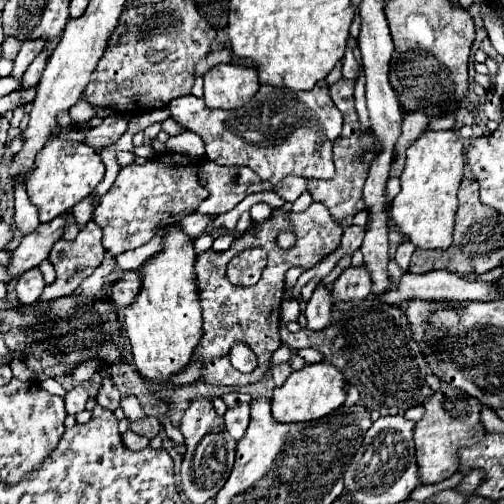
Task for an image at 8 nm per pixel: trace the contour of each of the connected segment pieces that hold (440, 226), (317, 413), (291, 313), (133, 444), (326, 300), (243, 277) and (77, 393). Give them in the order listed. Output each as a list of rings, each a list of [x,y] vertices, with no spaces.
[[[453,129],[427,131],[409,149],[401,173],[401,191],[391,203],[391,219],[419,249],[449,249],[457,211],[457,189],[463,179],[463,143]]]
[[[315,363],[315,365],[305,365],[299,371],[293,371],[283,387],[277,387],[273,391],[273,417],[281,423],[299,423],[299,421],[313,421],[321,419],[335,409],[339,409],[345,403],[347,397],[347,381],[343,373],[329,365],[329,363]]]
[[[297,299],[285,301],[285,303],[281,305],[281,321],[283,321],[283,323],[297,321],[299,313],[301,313],[301,305],[299,305],[299,301],[297,301]]]
[[[127,431],[127,433],[123,435],[123,443],[125,443],[125,447],[129,447],[131,451],[139,451],[139,449],[145,449],[145,447],[149,445],[149,439],[143,437],[143,435],[137,435],[137,433],[133,433],[133,431]]]
[[[317,285],[313,297],[305,305],[309,331],[323,331],[331,325],[331,305],[333,305],[333,295],[329,293],[329,289],[323,285]]]
[[[245,249],[235,255],[227,265],[227,277],[233,285],[255,285],[261,277],[261,271],[267,265],[263,249]]]
[[[75,387],[71,389],[67,395],[65,395],[65,409],[69,415],[75,415],[79,411],[85,409],[85,403],[87,403],[89,395],[87,395],[87,389],[85,387]]]

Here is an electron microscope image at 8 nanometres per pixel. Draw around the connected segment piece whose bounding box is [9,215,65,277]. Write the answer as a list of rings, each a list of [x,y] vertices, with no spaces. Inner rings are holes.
[[[65,215],[55,217],[55,221],[41,223],[35,231],[27,233],[17,251],[13,251],[9,273],[17,277],[19,273],[33,269],[41,261],[45,261],[49,257],[53,243],[57,243],[63,237],[63,231],[65,231]]]

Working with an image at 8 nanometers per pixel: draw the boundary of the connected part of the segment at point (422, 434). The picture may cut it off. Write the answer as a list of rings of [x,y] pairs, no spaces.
[[[445,387],[433,393],[425,403],[425,415],[415,423],[415,457],[419,465],[419,477],[423,485],[439,483],[459,471],[459,449],[475,445],[485,435],[481,423],[481,403],[467,397],[461,389]]]

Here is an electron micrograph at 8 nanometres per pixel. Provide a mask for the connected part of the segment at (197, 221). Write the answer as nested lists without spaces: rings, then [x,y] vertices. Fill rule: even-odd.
[[[195,212],[183,217],[179,224],[187,235],[197,236],[201,234],[213,220],[214,218],[209,218],[207,215]]]

